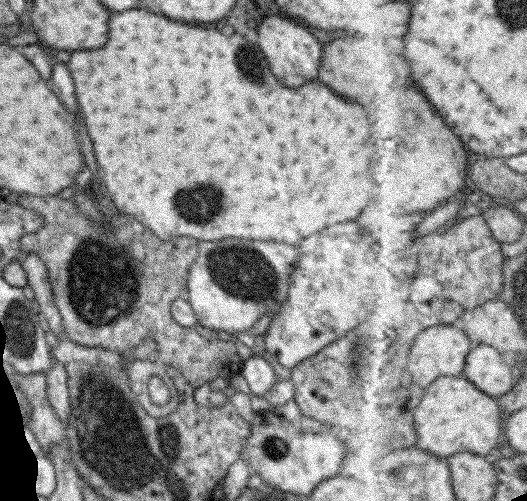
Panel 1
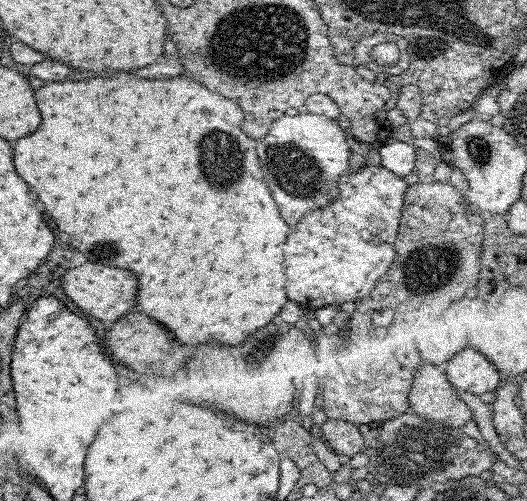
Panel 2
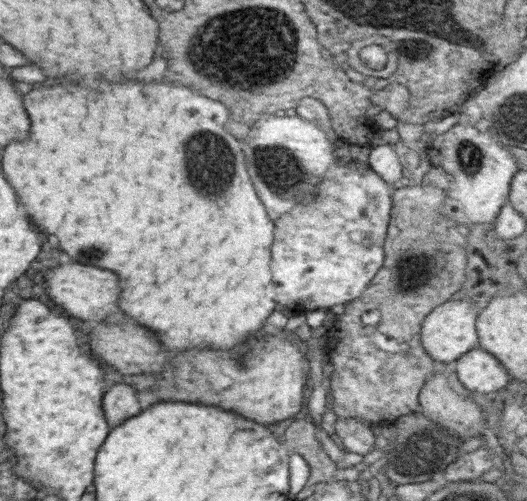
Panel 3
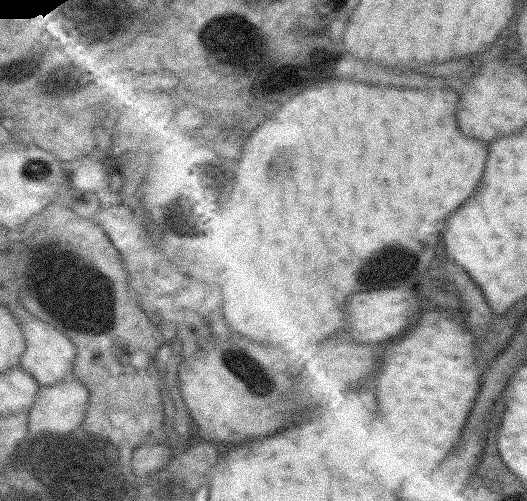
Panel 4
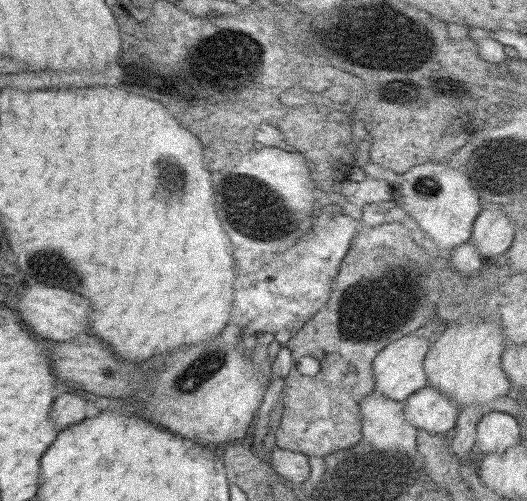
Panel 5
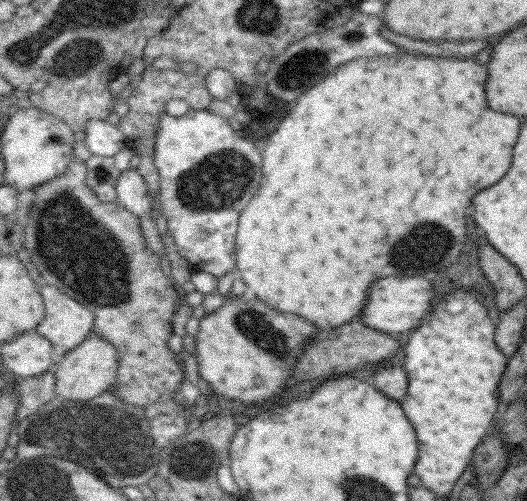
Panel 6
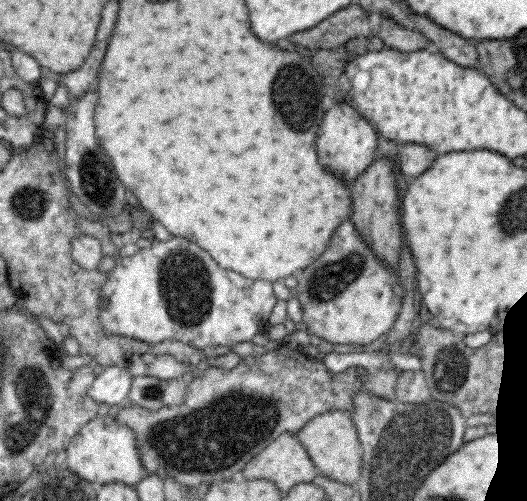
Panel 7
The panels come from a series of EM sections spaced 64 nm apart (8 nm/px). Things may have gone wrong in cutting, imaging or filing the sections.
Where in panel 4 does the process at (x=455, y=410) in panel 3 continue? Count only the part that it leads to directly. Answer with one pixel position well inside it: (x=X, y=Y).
(x=62, y=408)

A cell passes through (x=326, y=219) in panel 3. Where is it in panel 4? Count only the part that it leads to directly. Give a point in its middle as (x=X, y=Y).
(x=163, y=290)

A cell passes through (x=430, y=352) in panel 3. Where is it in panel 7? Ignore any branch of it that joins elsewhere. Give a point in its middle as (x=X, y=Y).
(x=285, y=460)

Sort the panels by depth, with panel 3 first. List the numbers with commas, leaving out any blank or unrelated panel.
3, 2, 1, 5, 4, 6, 7

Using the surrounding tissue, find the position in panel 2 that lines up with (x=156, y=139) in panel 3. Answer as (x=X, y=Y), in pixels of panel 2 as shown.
(x=167, y=137)

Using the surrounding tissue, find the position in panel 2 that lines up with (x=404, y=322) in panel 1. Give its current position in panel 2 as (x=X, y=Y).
(x=424, y=309)

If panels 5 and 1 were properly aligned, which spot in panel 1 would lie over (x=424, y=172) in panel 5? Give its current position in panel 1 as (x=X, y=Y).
(x=256, y=451)

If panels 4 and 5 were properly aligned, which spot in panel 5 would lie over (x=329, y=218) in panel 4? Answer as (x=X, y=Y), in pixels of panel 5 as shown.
(x=118, y=223)

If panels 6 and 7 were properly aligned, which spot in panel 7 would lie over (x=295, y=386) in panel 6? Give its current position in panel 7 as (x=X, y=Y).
(x=403, y=252)

